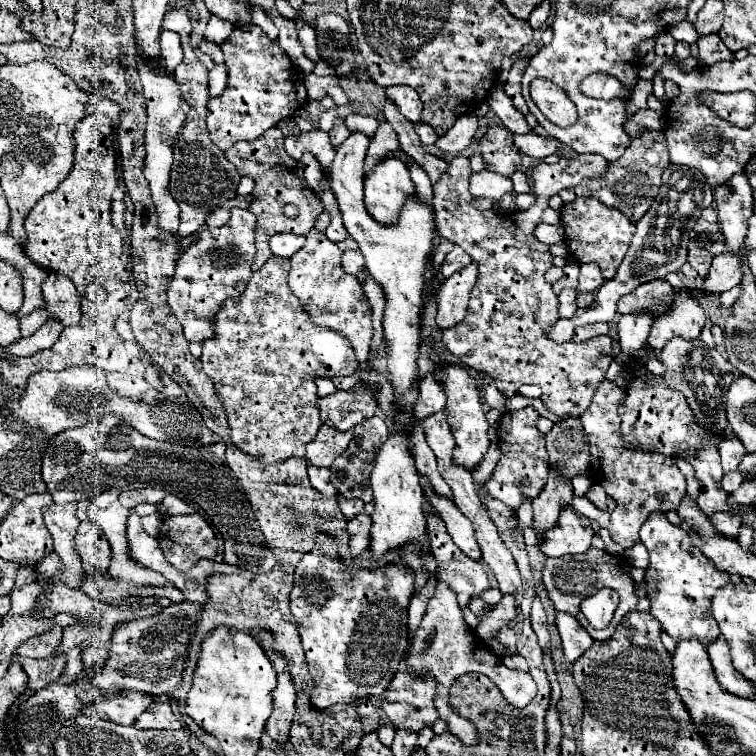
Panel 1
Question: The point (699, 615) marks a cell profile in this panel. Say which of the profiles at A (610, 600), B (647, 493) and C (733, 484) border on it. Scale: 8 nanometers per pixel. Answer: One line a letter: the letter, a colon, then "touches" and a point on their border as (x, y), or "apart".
A: apart
B: touches (646, 519)
C: apart

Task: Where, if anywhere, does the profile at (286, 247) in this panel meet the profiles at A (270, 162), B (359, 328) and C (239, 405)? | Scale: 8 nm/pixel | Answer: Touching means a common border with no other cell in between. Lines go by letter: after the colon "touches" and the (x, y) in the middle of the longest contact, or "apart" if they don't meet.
A: touches (281, 232)
B: touches (299, 249)
C: touches (279, 256)

